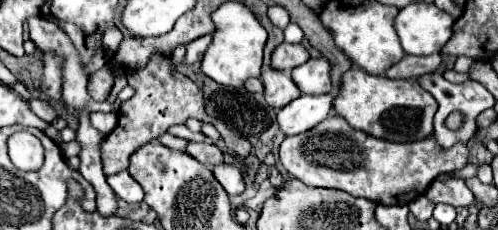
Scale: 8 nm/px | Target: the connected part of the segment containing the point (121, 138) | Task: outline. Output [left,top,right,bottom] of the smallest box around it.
[101,54,251,176]

